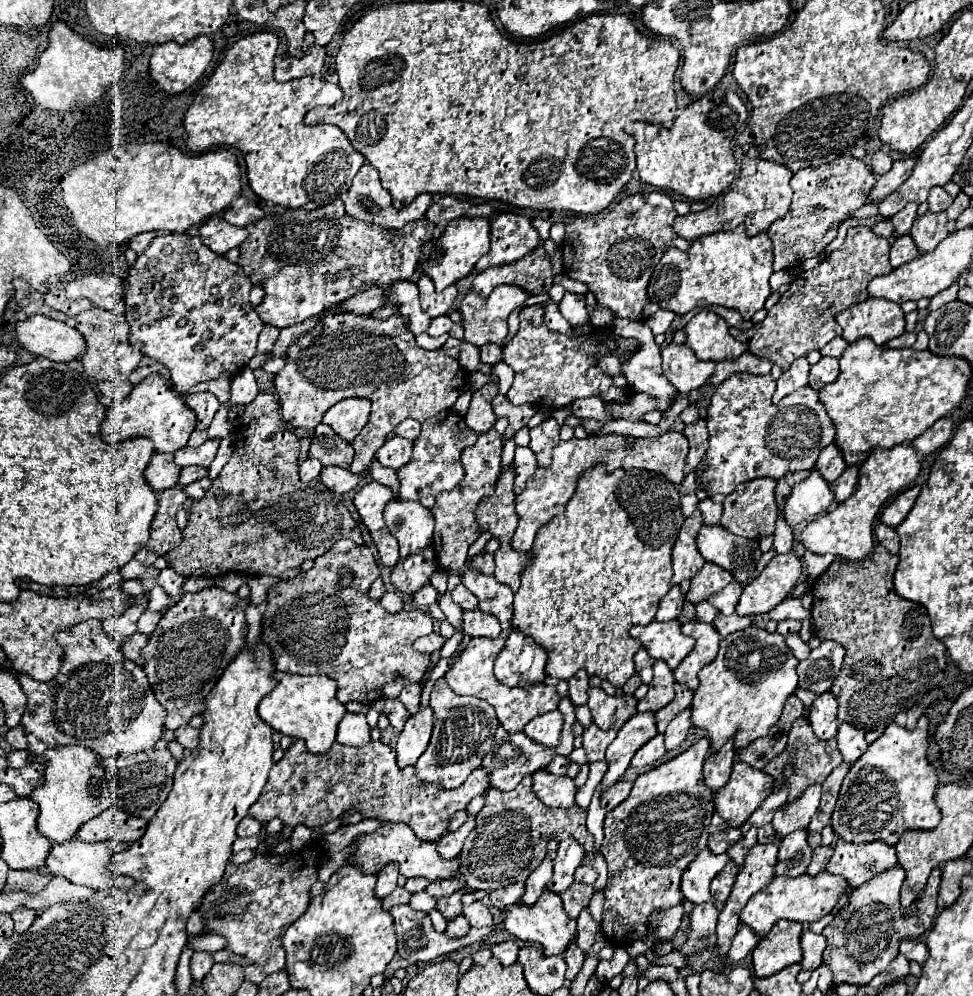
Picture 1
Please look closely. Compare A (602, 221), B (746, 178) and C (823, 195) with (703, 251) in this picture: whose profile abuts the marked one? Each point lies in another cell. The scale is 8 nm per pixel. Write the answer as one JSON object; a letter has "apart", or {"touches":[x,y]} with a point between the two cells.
{"A":{"touches":[655,267]},"B":{"touches":[730,230]},"C":{"touches":[772,249]}}

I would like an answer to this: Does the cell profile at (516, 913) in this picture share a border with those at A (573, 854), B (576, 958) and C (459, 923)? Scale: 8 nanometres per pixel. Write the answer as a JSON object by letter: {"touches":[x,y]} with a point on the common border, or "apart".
{"A":{"touches":[552,890]},"B":{"touches":[567,946]},"C":"apart"}

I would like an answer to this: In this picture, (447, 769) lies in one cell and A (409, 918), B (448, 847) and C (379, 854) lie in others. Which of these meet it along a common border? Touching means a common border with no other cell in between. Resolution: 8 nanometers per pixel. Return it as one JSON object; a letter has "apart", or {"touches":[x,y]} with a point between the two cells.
{"A":"apart","B":"apart","C":"apart"}

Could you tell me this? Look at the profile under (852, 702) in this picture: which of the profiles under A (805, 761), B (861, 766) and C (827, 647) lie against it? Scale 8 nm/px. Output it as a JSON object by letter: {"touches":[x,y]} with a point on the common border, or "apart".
{"A":"apart","B":{"touches":[887,726]},"C":{"touches":[842,660]}}

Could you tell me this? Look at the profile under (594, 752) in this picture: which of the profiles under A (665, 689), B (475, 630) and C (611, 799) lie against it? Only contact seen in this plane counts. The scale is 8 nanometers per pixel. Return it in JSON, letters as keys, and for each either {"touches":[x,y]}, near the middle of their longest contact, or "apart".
{"A":"apart","B":"apart","C":"apart"}

